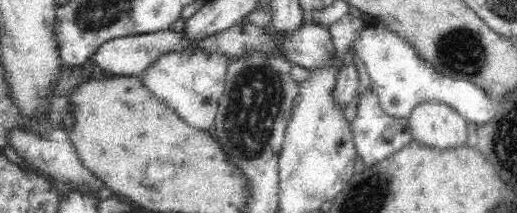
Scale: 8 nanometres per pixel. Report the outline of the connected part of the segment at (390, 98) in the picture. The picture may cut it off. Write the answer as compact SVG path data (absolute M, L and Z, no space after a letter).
M376 23L366 25L354 41L353 49L364 63L370 79L370 89L378 97L383 111L391 117L409 119L412 109L426 101L440 101L480 127L489 123L496 109L486 91L471 81L446 77L434 69L411 45L391 29Z

